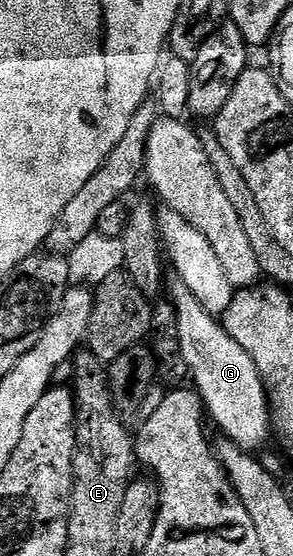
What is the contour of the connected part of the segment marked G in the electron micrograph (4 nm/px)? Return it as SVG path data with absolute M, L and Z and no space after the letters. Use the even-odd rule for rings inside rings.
M176 274L168 275L165 280L165 292L171 305L177 310L177 334L181 338L181 355L187 364L190 383L203 400L206 415L210 419L211 416L215 419L216 426L223 431L222 435L226 439L238 444L244 450L257 450L255 448L261 447L266 442L267 435L269 437L272 435L273 429L267 390L263 387L263 380L259 376L253 358L249 358L247 351L224 330L222 323L211 316L209 310L201 306L201 302L197 302L197 294L193 294L193 290L185 286L182 278Z

